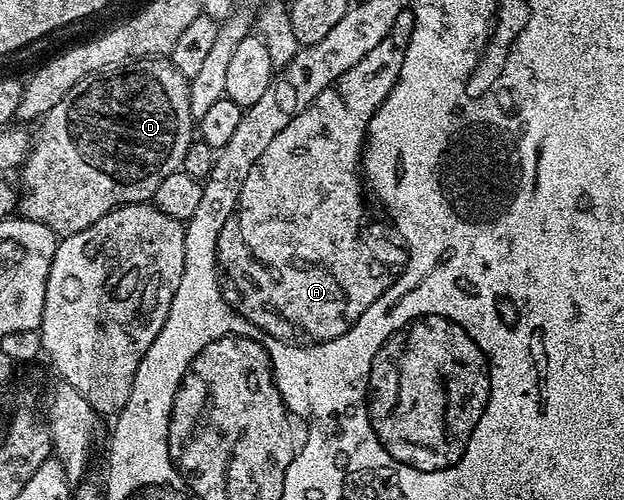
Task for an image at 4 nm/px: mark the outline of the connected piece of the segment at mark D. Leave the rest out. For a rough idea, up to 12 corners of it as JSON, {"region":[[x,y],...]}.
{"region":[[130,59],[67,89],[20,214],[74,235],[152,200],[195,141],[189,84]]}

